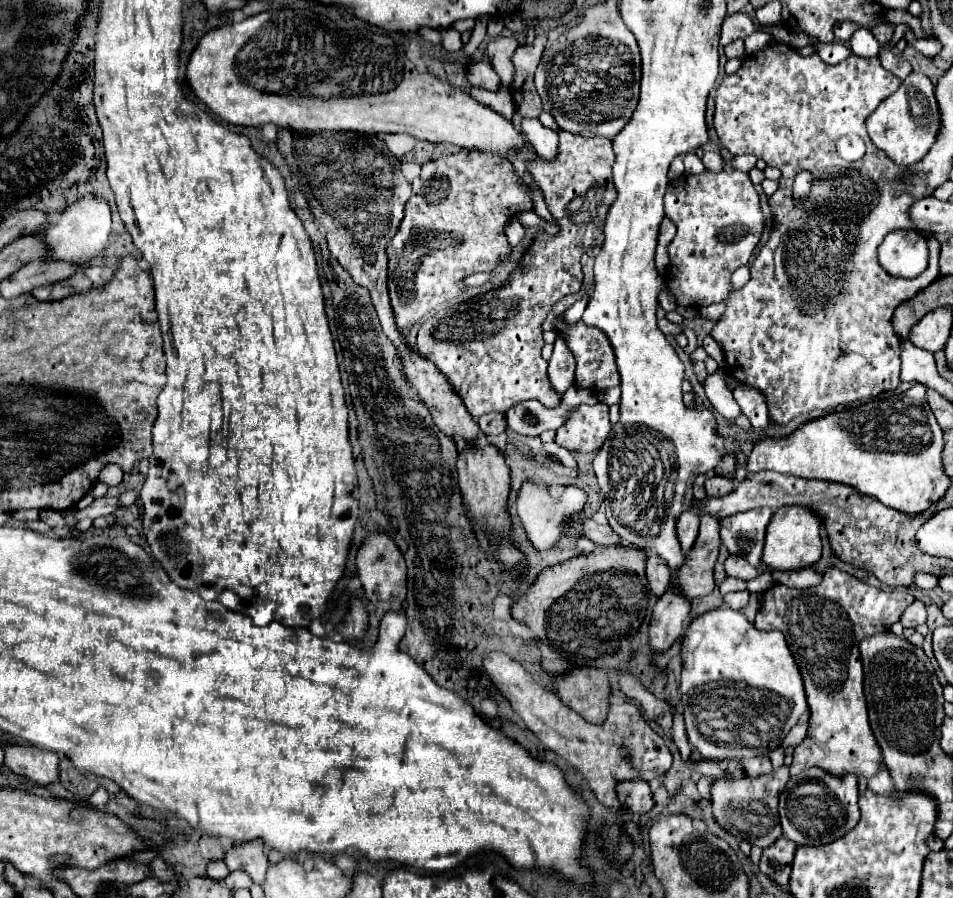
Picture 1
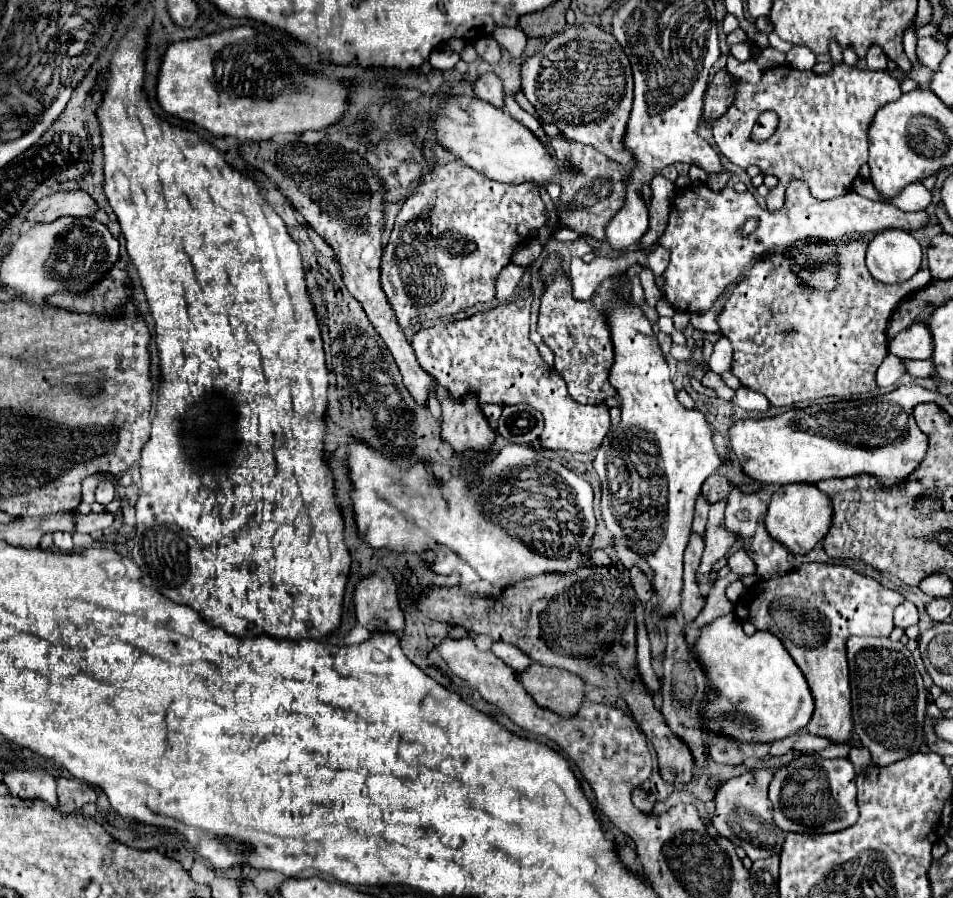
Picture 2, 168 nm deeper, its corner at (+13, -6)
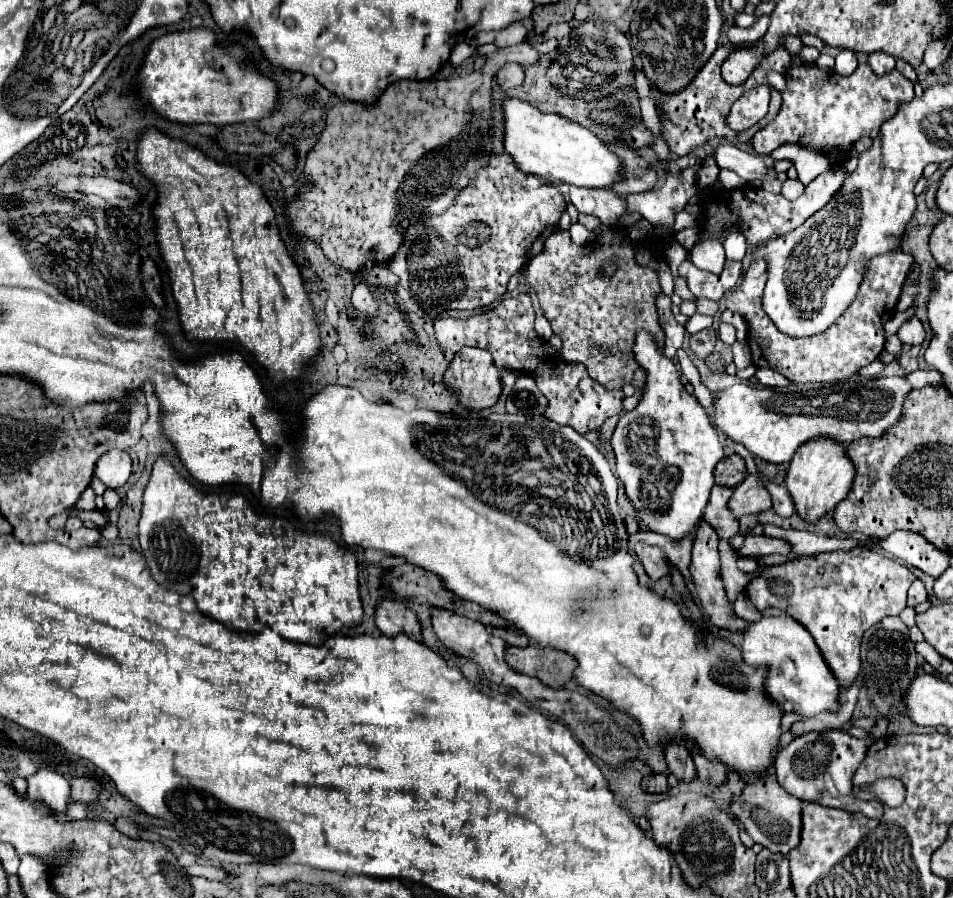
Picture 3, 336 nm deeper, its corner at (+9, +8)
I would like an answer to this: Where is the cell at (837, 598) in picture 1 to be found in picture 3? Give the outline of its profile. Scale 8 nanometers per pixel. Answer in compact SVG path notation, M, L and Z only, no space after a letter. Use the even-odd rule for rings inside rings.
M853 548L849 552L825 552L815 558L797 558L779 566L767 566L761 576L749 582L745 592L759 610L775 606L799 620L819 644L841 688L847 688L861 668L859 650L863 632L907 606L907 590L913 580L915 576L905 564L867 548Z

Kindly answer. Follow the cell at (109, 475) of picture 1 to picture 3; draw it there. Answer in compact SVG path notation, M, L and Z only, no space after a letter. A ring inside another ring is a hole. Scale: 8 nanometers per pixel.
M111 450L107 452L95 468L95 476L107 486L107 488L121 488L131 476L131 458L127 452Z

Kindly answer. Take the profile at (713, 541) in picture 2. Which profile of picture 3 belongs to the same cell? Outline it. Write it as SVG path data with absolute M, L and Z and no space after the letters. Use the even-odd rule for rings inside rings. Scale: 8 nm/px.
M759 474L747 476L733 492L733 498L729 502L733 514L741 518L743 514L751 512L763 512L771 508L771 494L767 488L763 488L763 480Z

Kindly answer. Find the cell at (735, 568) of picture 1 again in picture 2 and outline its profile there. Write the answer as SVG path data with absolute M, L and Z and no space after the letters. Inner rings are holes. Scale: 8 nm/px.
M737 550L733 552L729 558L727 558L727 566L731 568L731 572L735 574L755 574L755 564L753 560L749 558L749 554L743 554L743 550Z

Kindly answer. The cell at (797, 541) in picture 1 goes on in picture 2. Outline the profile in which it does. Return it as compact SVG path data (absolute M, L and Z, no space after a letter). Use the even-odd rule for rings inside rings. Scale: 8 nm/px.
M781 486L769 502L769 510L765 516L765 528L769 536L785 546L789 554L807 554L813 550L831 526L831 500L827 494L819 492L815 486Z

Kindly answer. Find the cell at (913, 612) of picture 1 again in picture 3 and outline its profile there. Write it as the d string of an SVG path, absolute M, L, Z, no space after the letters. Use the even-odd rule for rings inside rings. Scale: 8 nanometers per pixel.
M915 580L915 582L911 584L911 588L909 588L909 600L907 600L907 604L909 604L909 606L917 606L917 604L921 604L921 602L925 602L925 600L927 600L925 584L923 584L921 580Z

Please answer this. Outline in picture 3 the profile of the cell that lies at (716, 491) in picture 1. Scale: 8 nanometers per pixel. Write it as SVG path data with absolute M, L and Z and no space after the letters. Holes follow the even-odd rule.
M737 454L725 456L715 468L715 482L721 484L721 486L735 488L745 480L745 476L747 476L745 460L741 456L737 456Z

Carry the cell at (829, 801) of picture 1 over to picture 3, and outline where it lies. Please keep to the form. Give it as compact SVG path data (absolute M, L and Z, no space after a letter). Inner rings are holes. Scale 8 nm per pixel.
M825 730L825 732L807 732L803 736L797 736L789 746L781 748L775 770L777 770L777 782L791 792L793 796L799 796L801 800L809 802L821 802L831 808L843 808L849 812L863 812L869 818L881 818L883 816L883 804L881 802L863 802L853 796L851 778L859 764L863 762L869 746L873 744L873 738L853 738L849 732L843 730Z

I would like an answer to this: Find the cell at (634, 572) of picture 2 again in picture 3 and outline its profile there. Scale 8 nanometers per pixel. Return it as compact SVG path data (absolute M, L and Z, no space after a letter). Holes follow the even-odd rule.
M639 542L635 546L635 554L637 554L639 562L643 564L643 568L651 580L659 580L661 576L669 574L669 560L661 548Z

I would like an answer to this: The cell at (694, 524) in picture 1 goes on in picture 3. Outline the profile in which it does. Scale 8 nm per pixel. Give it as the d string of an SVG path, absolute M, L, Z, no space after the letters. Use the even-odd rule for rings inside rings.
M703 520L699 524L699 530L697 530L697 538L695 538L695 544L693 544L693 560L691 560L691 568L689 568L691 570L691 576L693 576L695 594L697 594L699 602L703 604L703 608L707 610L707 614L711 616L711 624L713 626L725 628L729 632L743 634L743 630L747 628L747 622L743 618L737 618L735 616L733 604L729 602L729 598L725 594L721 576L719 576L719 550L717 550L717 544L719 544L717 532Z

